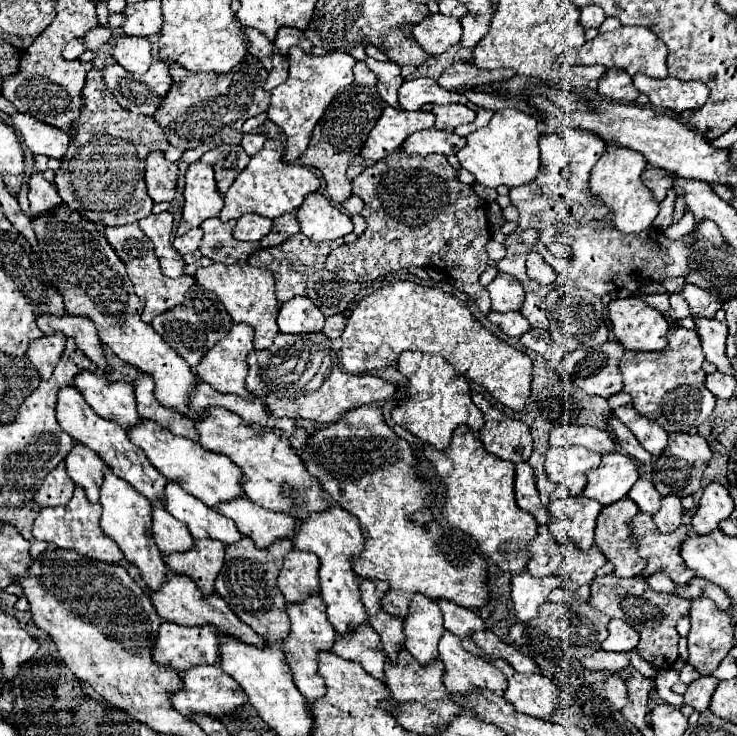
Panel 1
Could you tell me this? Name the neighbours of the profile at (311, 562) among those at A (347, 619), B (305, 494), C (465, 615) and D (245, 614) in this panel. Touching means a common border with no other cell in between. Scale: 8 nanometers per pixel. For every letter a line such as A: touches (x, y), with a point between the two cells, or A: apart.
A: touches (318, 561)
B: apart
C: apart
D: touches (278, 574)

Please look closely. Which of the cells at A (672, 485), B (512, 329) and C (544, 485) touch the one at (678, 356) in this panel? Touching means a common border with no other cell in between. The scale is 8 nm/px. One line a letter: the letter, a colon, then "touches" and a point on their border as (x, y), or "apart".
A: touches (683, 432)
B: apart
C: apart

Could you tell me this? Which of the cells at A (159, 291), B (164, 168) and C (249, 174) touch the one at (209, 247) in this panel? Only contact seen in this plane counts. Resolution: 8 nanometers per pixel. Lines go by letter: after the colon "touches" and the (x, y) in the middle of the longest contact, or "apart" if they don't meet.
A: apart
B: apart
C: touches (225, 220)

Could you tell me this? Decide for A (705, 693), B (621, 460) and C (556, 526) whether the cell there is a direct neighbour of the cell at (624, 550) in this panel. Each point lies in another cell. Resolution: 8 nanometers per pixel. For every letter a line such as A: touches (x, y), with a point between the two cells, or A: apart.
A: apart
B: touches (616, 501)
C: touches (595, 525)

